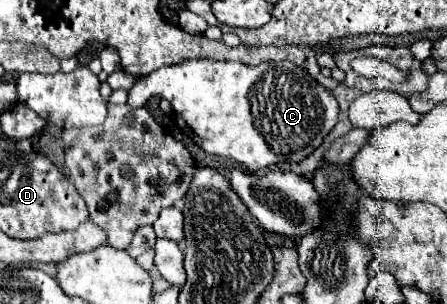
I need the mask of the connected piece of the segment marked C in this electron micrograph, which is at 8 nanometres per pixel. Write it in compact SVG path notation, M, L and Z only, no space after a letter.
M184 60L176 66L164 66L162 70L136 78L128 104L135 108L142 107L155 95L166 98L172 104L174 114L182 118L182 122L200 138L200 146L206 152L232 158L238 164L244 164L250 172L278 162L302 162L324 142L338 122L338 102L334 96L306 70L300 70L300 66L288 60L260 62L256 66L244 66L231 61Z

